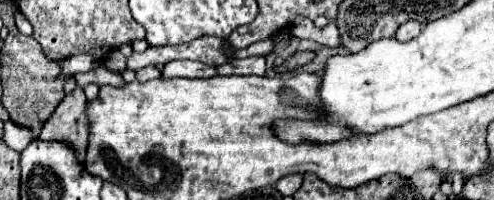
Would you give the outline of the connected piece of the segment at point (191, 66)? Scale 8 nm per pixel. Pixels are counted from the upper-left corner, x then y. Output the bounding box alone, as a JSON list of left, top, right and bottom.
[161,60,215,78]

